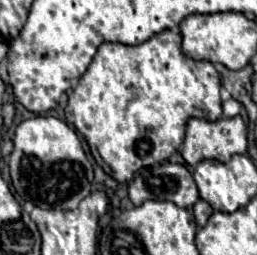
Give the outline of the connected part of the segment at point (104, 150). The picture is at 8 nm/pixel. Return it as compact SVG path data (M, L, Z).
M166 29L134 47L122 43L100 45L66 107L66 119L86 137L92 153L100 155L100 159L112 169L110 175L116 181L128 181L142 167L166 161L182 145L186 123L192 117L206 121L222 119L220 75L214 69L214 63L194 61L184 55L182 33L172 29Z

